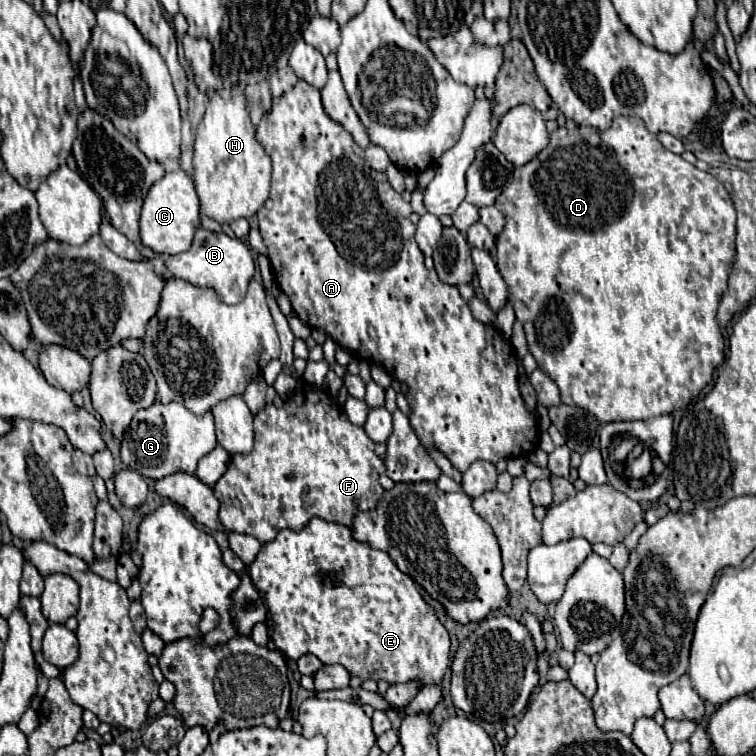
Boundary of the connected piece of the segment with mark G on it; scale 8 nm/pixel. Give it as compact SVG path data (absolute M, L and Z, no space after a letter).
M155 402L151 408L139 410L133 416L121 442L121 460L125 466L133 468L141 476L159 480L175 472L193 474L197 462L207 456L215 446L217 440L211 412L197 416L181 402Z

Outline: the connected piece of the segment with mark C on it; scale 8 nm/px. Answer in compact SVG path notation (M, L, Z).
M183 170L167 172L149 188L139 218L139 236L143 246L151 248L155 254L181 254L189 250L193 234L199 226L199 198L193 180Z

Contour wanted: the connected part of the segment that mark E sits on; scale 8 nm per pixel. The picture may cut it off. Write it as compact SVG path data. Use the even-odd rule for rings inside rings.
M313 518L311 522L309 522L309 526L305 526L305 530L301 530L301 532L291 532L291 530L281 530L281 534L277 534L277 538L273 540L273 542L267 542L267 544L263 544L261 546L261 550L259 550L259 554L257 554L257 560L255 560L255 574L249 574L251 576L251 580L253 580L253 584L257 586L257 590L261 592L265 592L265 602L267 602L267 608L269 608L269 616L271 616L271 620L273 620L273 642L275 642L275 646L277 646L277 650L281 650L287 658L293 658L293 660L297 660L297 658L301 658L303 654L315 654L323 664L341 664L341 666L345 666L347 670L349 670L349 674L353 674L353 676L359 676L359 678L363 678L363 680L367 680L367 678L373 678L373 680L387 680L389 684L397 684L397 682L409 682L409 680L413 680L413 678L421 678L421 682L425 682L425 684L433 684L433 682L441 682L441 678L443 678L443 674L445 674L445 670L449 668L449 632L447 632L447 628L441 624L441 620L439 620L439 616L437 616L437 612L435 612L435 608L429 604L429 602L425 602L425 598L419 594L419 590L415 588L415 582L407 576L407 574L403 574L399 568L397 568L397 564L391 560L391 556L387 554L387 552L381 552L381 550L373 550L371 546L361 546L361 544L353 544L353 540L355 538L347 538L351 528L347 528L347 526L341 526L341 524L333 524L333 522L325 522L325 520L319 520L319 518ZM350 565L361 565L361 569L353 570L353 571L345 571L346 568Z

